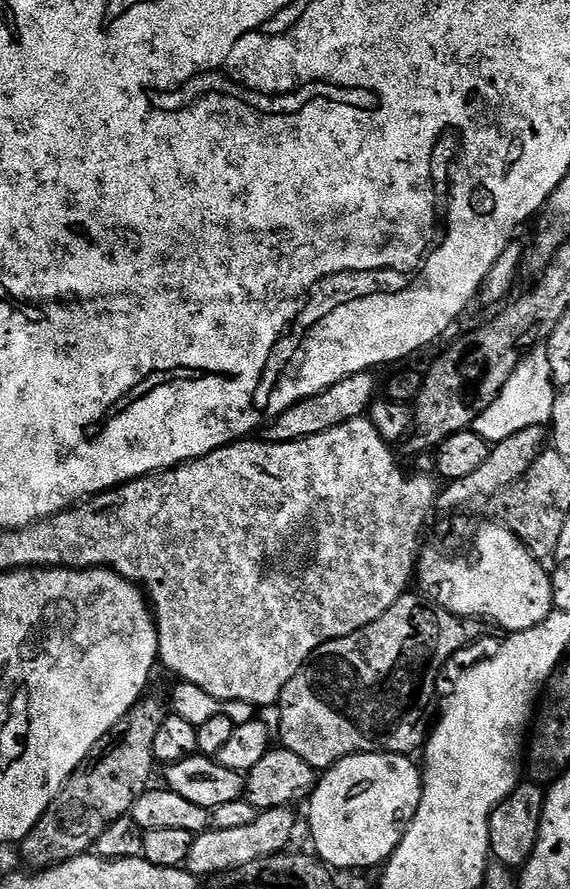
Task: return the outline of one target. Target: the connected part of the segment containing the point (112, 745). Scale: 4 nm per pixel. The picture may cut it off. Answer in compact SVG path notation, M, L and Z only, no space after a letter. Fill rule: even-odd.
M148 699L135 704L94 745L78 770L74 770L72 777L64 783L56 801L48 807L46 814L42 814L34 830L20 841L18 851L29 869L53 868L95 849L98 838L102 838L102 830L106 830L110 822L118 822L118 818L129 815L134 802L148 791L153 783L152 768L157 767L154 737L166 715L165 701L163 704L160 700Z

